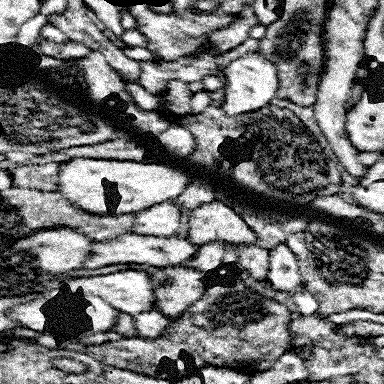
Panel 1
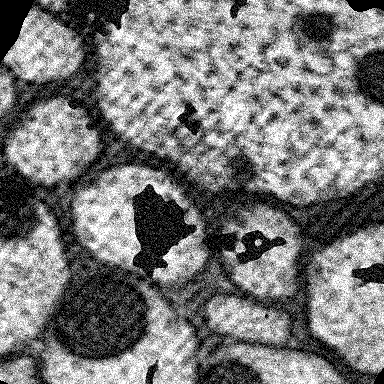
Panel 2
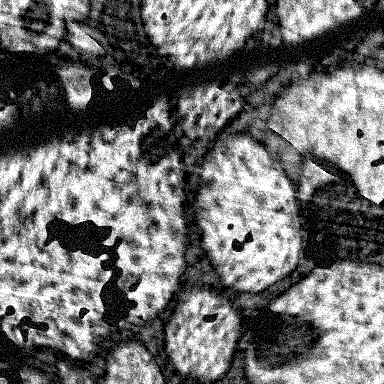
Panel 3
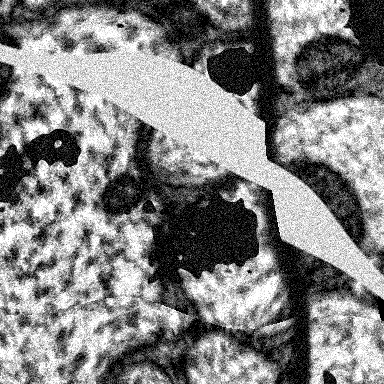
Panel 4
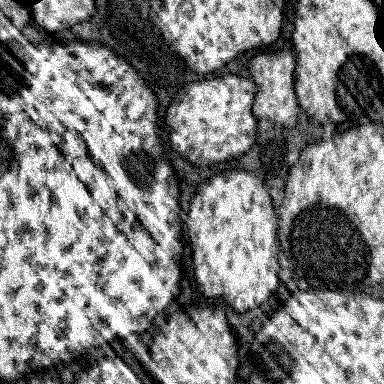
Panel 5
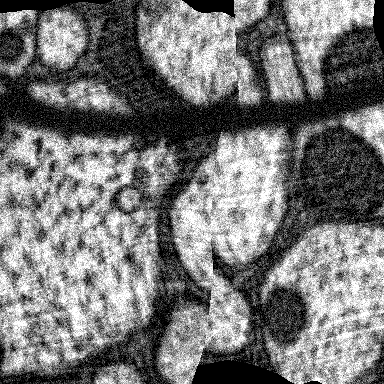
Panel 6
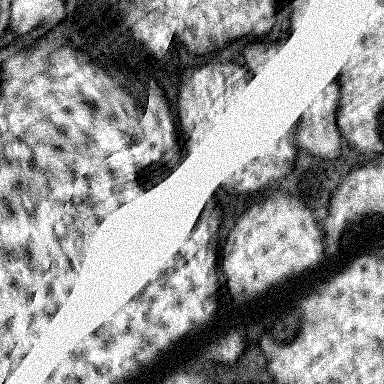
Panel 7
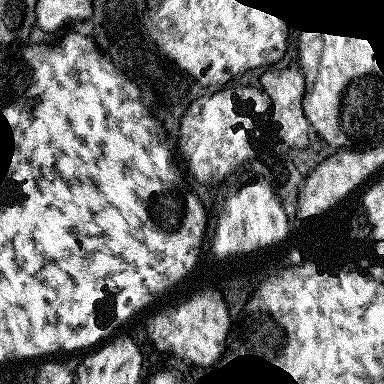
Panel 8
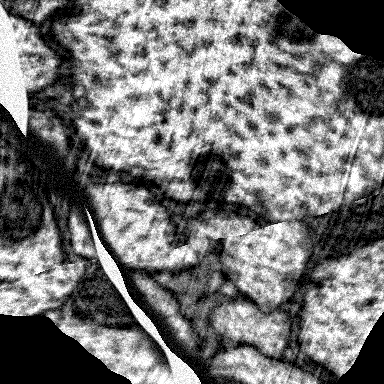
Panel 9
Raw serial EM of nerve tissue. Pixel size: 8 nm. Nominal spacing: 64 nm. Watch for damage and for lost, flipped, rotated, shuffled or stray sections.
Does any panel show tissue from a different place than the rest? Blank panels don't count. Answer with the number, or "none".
1

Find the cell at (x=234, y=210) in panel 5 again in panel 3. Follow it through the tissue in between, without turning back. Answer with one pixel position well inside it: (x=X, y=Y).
(x=256, y=225)

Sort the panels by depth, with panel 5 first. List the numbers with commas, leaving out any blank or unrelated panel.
5, 7, 8, 9, 4, 3, 2, 6

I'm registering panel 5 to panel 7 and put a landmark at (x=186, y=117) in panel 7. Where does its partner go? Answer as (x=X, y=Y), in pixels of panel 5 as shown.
(x=176, y=114)

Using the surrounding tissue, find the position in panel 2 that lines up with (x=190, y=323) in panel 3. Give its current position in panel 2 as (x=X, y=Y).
(x=71, y=133)

